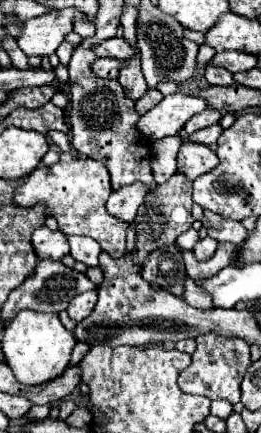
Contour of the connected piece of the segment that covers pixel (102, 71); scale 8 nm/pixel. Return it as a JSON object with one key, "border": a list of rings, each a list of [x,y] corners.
{"border":[[[99,58],[93,62],[93,72],[99,78],[117,78],[121,70],[121,60],[113,60],[113,58]]]}

